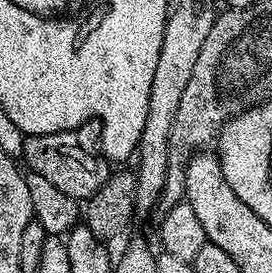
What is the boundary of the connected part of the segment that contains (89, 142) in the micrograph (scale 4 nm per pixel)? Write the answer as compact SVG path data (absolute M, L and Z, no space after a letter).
M85 121L74 129L65 129L44 135L30 135L23 140L21 160L31 173L41 175L64 195L75 199L88 199L100 191L100 187L112 172L111 162L102 152L102 122Z

